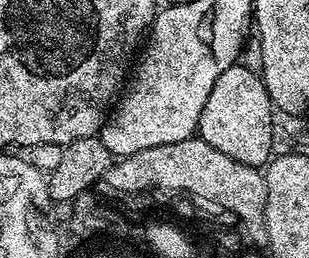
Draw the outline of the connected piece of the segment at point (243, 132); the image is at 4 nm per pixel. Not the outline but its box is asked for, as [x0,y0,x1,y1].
[198,62,275,169]

